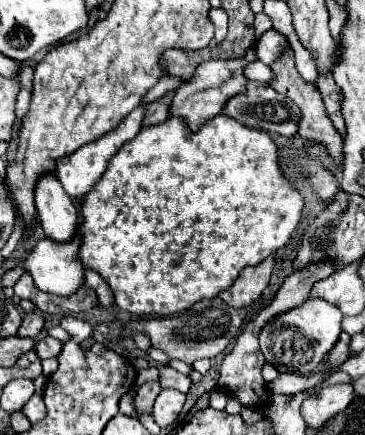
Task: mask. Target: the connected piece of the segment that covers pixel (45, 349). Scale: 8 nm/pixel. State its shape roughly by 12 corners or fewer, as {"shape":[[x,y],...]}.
{"shape":[[52,337],[36,341],[40,359],[58,357],[62,343]]}

